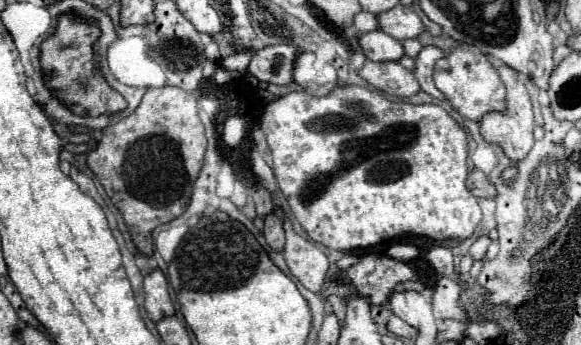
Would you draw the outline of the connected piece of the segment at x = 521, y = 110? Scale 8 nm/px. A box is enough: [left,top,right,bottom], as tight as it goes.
[481,67,535,183]

